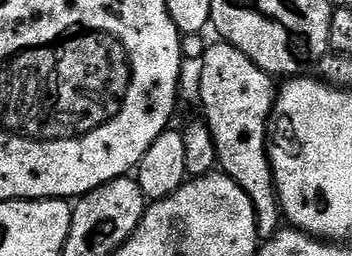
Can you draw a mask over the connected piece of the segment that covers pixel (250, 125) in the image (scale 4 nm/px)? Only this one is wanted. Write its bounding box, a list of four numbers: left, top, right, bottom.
[199,41,283,240]

